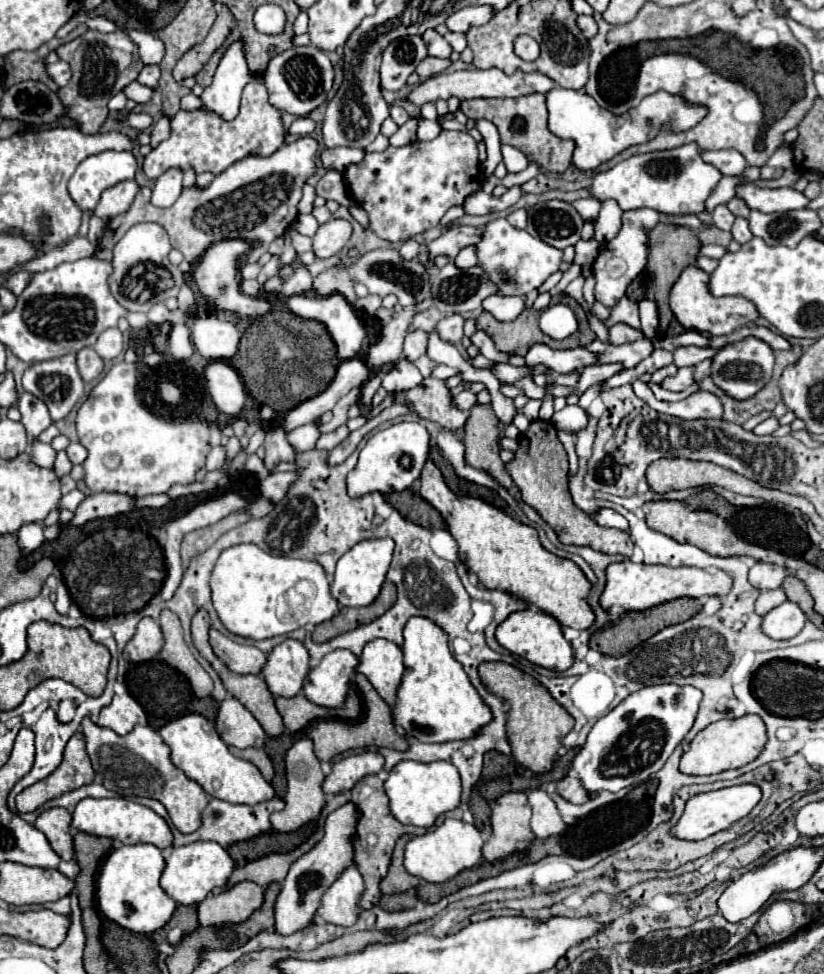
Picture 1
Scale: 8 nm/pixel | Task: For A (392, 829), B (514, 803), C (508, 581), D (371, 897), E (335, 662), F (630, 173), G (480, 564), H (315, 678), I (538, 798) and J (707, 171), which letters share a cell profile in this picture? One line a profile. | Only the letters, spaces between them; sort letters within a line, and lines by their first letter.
A D
B
C G
E H
F J
I

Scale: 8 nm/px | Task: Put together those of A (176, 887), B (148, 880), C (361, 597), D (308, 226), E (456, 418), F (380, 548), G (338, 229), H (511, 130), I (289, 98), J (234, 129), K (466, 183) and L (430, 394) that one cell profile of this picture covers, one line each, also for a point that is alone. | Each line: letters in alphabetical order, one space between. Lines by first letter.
A
B
C F
D
E L
G
H
I
J
K

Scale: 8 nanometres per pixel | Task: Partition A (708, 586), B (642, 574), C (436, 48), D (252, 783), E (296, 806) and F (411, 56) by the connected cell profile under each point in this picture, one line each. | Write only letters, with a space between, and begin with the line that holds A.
A B
C
D
E
F

